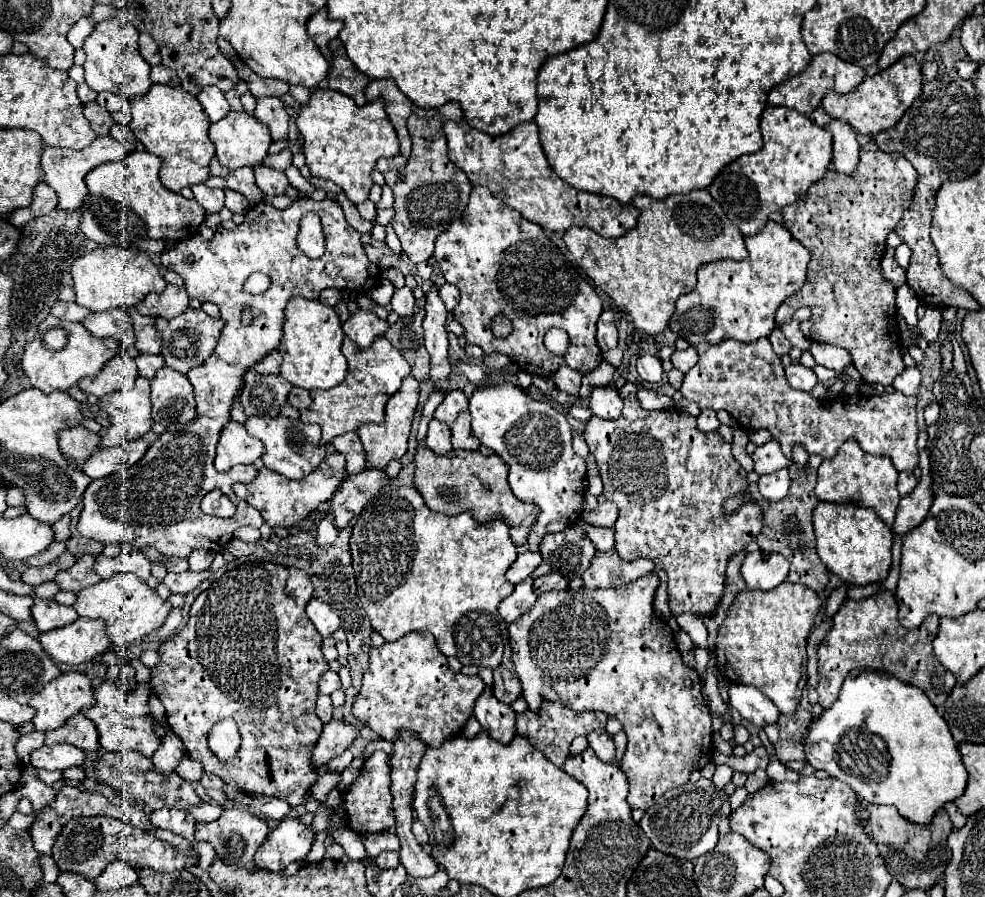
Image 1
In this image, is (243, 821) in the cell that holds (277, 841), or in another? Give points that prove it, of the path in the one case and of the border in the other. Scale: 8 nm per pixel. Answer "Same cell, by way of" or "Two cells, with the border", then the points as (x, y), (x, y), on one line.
Two cells, with the border (258, 869), (257, 864), (254, 860), (254, 856), (257, 852), (257, 849), (265, 842), (265, 839), (267, 839), (268, 834), (270, 833)

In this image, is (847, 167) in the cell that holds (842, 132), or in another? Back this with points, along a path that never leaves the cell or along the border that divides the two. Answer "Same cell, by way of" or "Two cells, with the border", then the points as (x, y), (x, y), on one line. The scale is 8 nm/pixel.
Same cell, by way of (850, 149)

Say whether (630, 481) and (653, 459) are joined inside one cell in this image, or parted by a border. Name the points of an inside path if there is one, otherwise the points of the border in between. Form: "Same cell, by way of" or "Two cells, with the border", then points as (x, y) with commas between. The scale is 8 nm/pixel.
Same cell, by way of (645, 476)

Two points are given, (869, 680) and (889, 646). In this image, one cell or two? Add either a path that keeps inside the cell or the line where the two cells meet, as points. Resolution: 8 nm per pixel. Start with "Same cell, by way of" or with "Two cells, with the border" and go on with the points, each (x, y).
Two cells, with the border (836, 701), (845, 677), (853, 669), (858, 668), (867, 668), (878, 672), (886, 671), (912, 686)

